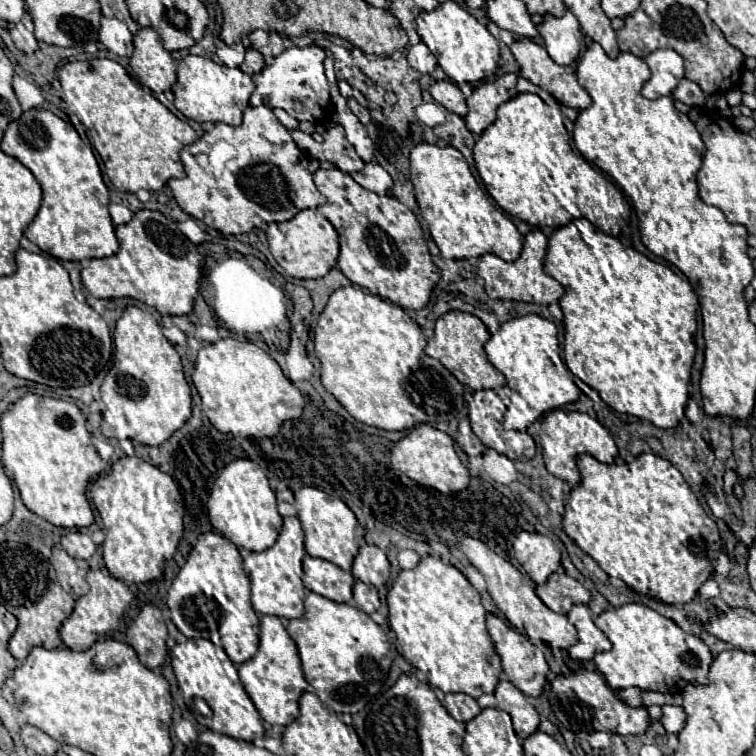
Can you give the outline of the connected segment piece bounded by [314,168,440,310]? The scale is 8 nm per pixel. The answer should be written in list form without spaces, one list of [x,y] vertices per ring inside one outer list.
[[[318,168],[314,172],[314,182],[316,188],[328,198],[328,204],[320,206],[318,210],[338,232],[338,266],[344,276],[350,282],[370,290],[380,298],[388,298],[402,308],[424,308],[434,284],[440,280],[440,272],[432,264],[416,216],[394,196],[378,196],[362,188],[352,180],[350,174],[342,170]]]

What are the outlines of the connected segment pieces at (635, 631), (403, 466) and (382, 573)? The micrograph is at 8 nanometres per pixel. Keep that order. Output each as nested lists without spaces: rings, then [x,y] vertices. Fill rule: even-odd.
[[[632,602],[602,612],[594,624],[612,642],[610,652],[594,656],[596,668],[606,678],[610,688],[640,688],[662,694],[682,694],[688,684],[708,684],[708,670],[714,660],[710,648],[698,636],[684,632],[674,620],[664,618],[656,610]]]
[[[418,424],[402,440],[394,444],[390,456],[391,464],[399,473],[412,478],[420,486],[434,488],[442,494],[462,492],[470,482],[470,474],[466,466],[460,462],[452,444],[454,442],[446,432],[440,432],[438,428],[432,428],[428,424]]]
[[[362,544],[360,552],[354,558],[352,574],[356,580],[379,588],[384,586],[390,577],[390,562],[380,548]]]

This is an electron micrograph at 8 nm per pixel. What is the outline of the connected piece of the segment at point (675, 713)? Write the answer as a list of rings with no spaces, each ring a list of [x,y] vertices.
[[[662,706],[662,720],[666,734],[678,734],[686,722],[686,712],[682,706]]]

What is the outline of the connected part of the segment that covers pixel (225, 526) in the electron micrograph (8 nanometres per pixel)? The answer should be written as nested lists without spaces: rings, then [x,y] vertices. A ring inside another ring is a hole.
[[[234,460],[220,472],[210,492],[208,516],[210,524],[230,542],[254,552],[274,546],[282,530],[282,516],[276,510],[276,494],[270,490],[266,472],[252,460]]]

